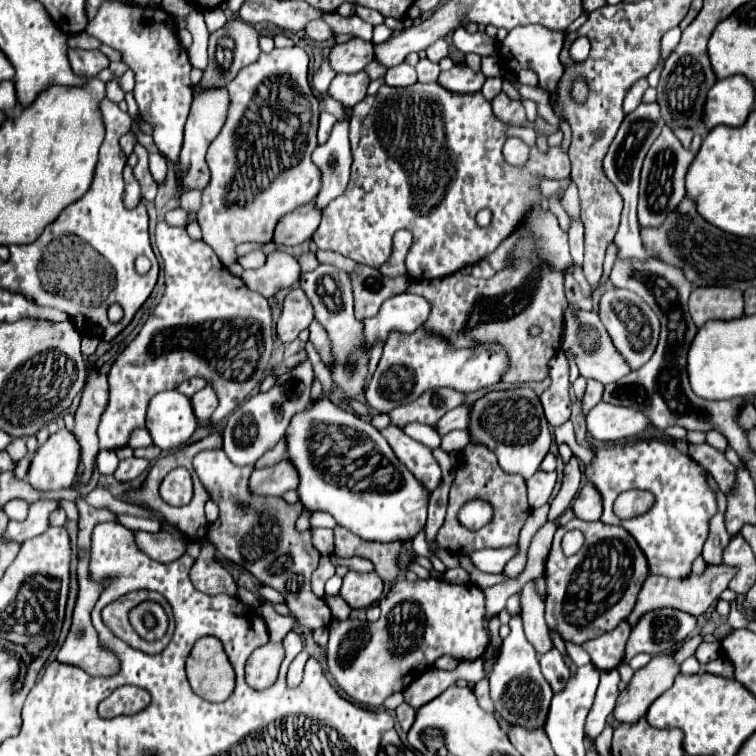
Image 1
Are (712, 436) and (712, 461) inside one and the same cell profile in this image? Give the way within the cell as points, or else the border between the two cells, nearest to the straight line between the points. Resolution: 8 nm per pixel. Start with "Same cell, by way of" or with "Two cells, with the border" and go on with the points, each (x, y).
Two cells, with the border (707, 442), (709, 445), (711, 445), (711, 447), (714, 447), (715, 449), (717, 449), (717, 451), (720, 451), (721, 453), (725, 454)

